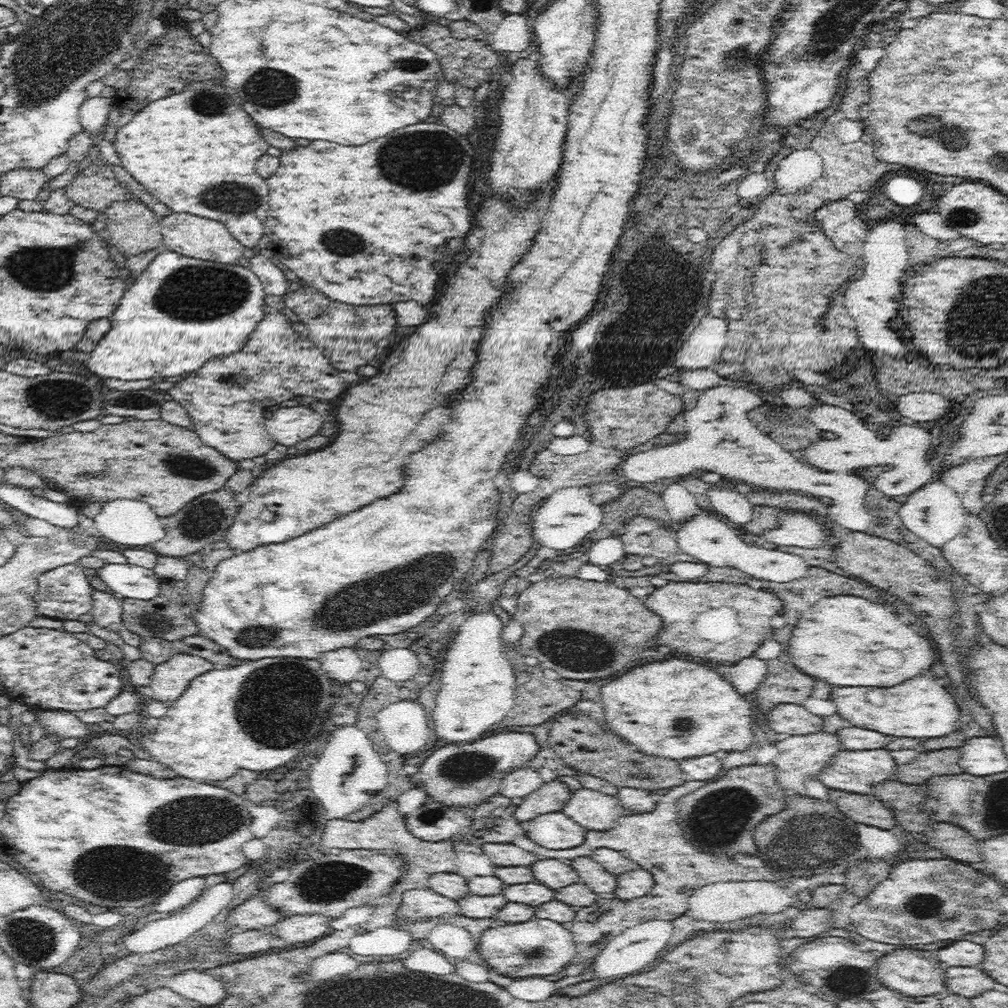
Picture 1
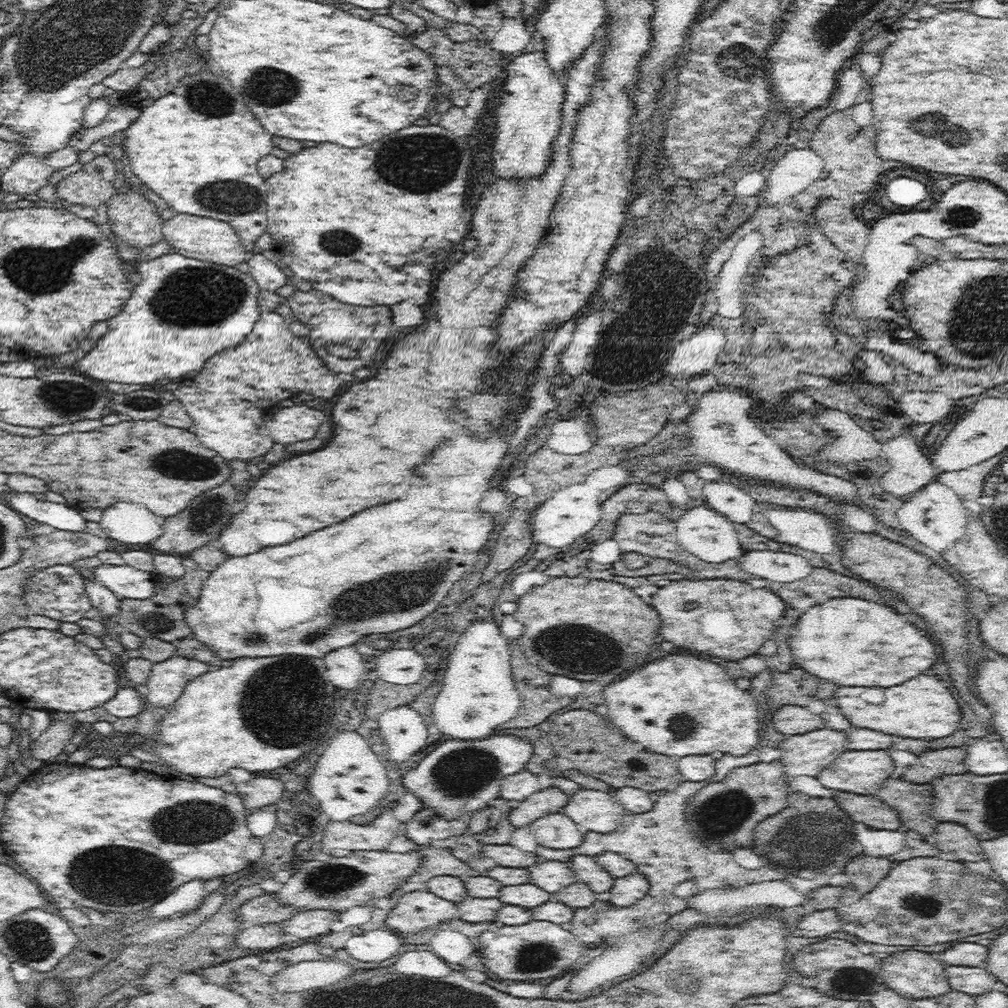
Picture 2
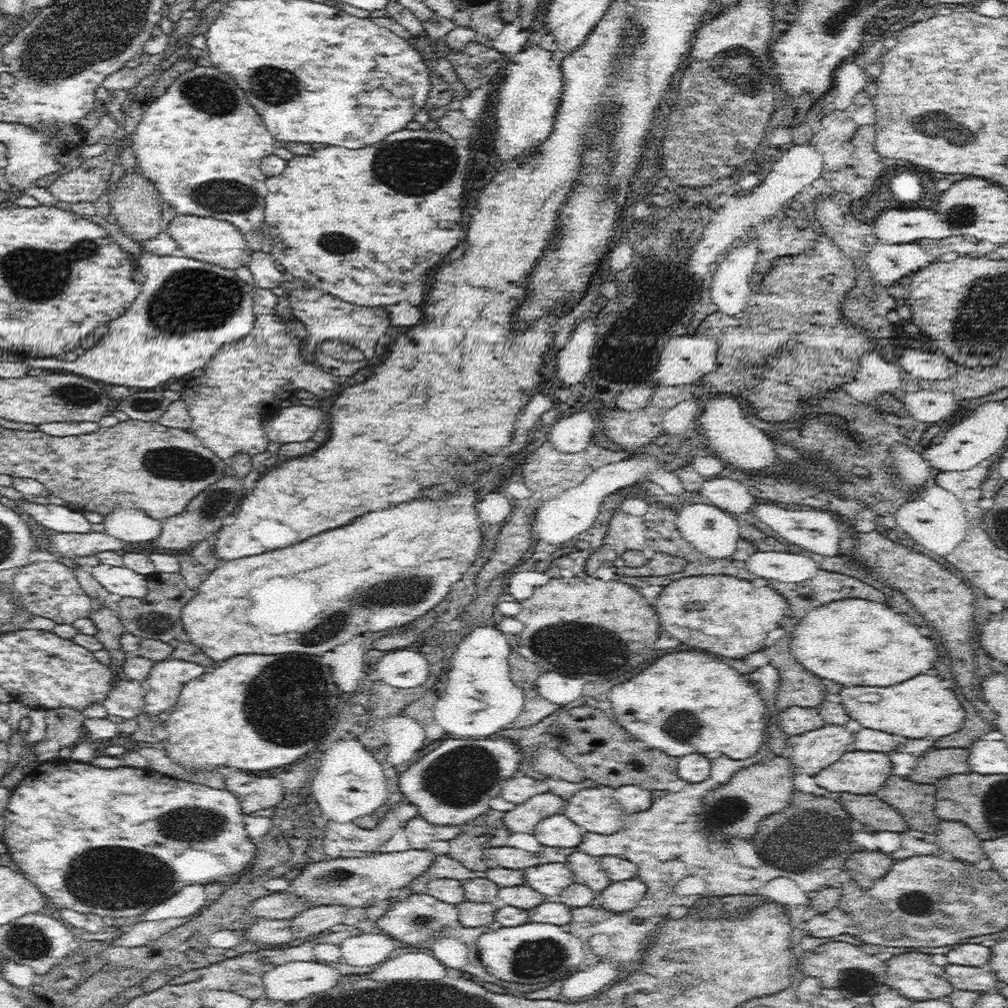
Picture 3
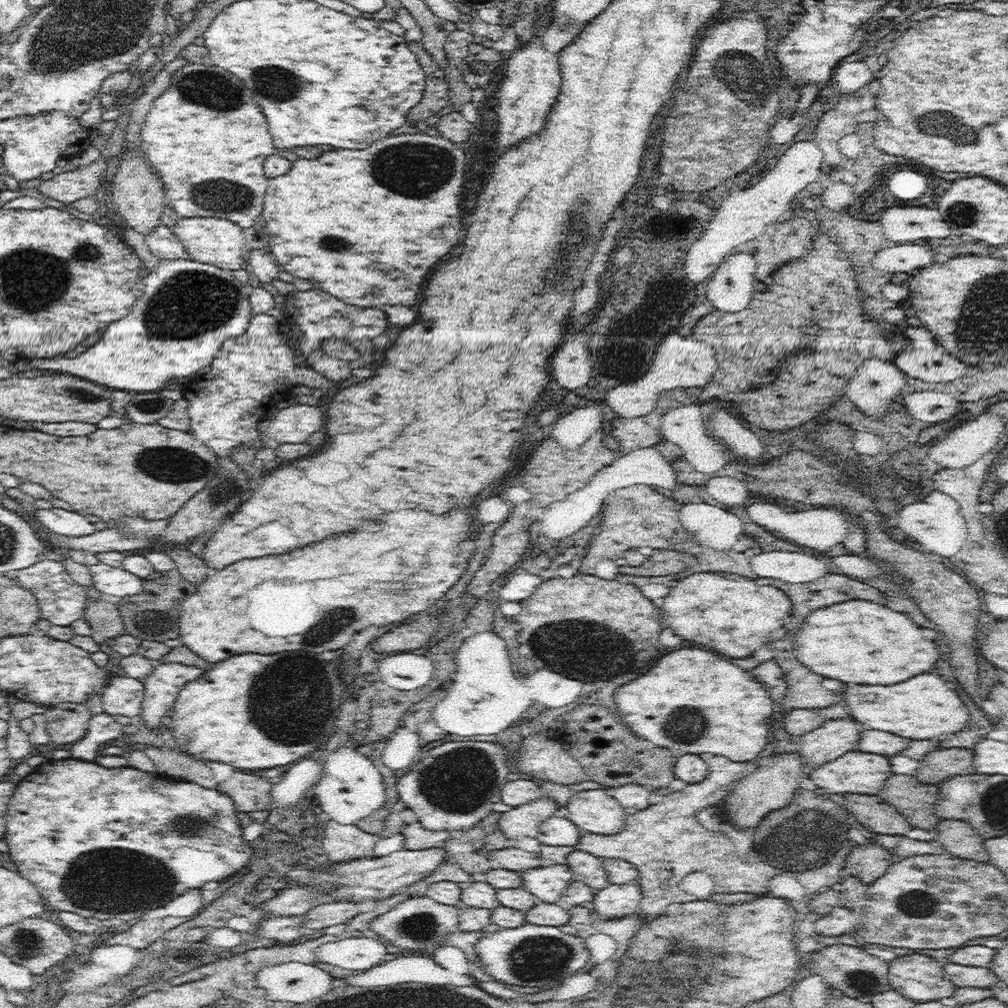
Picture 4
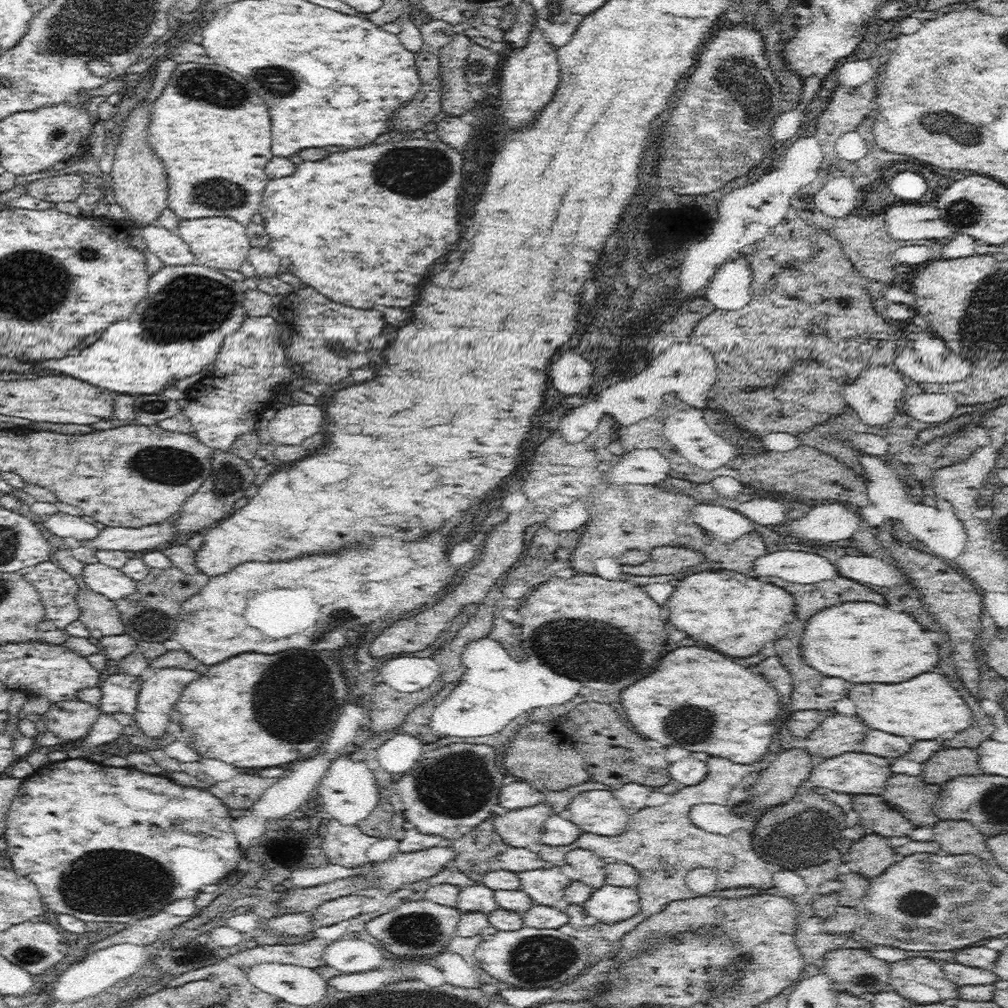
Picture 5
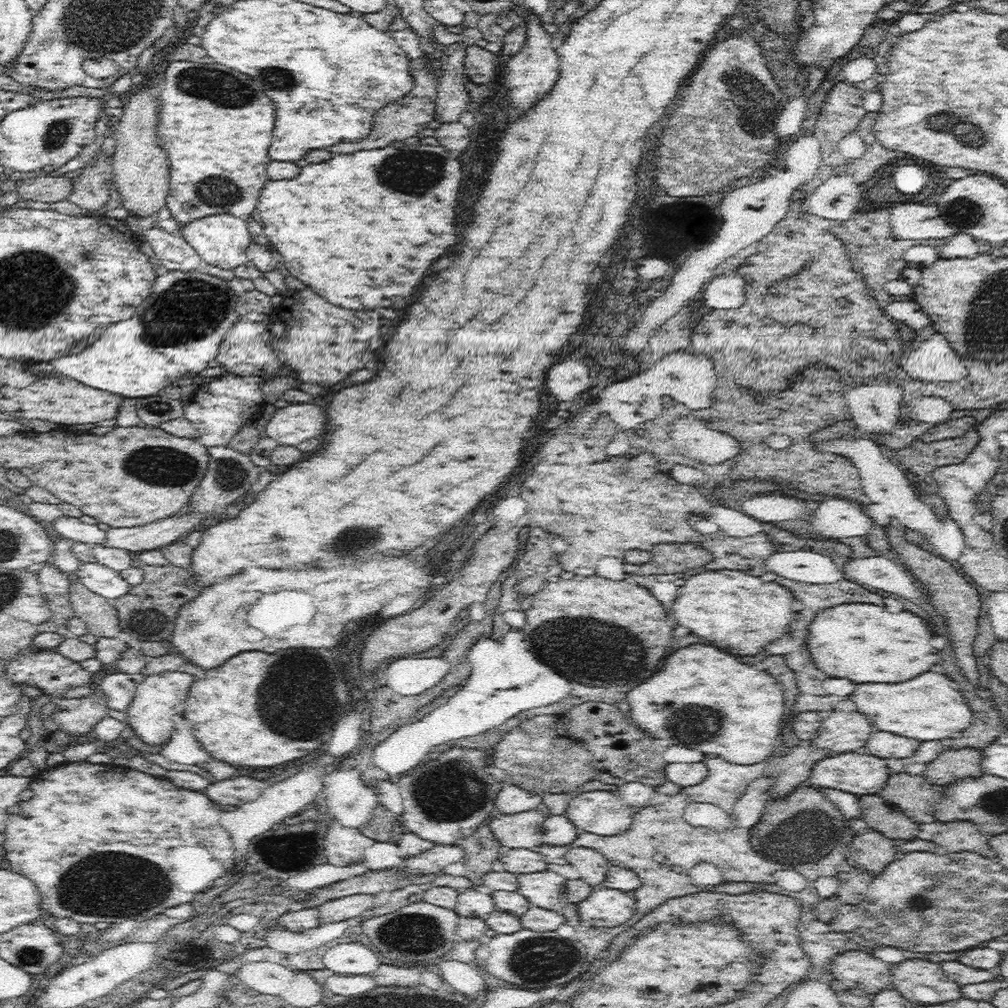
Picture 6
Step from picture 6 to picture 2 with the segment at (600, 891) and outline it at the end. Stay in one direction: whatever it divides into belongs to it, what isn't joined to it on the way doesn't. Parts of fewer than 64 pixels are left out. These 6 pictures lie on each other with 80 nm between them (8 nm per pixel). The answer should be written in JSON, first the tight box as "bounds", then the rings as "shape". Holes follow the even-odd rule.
{"bounds":[608,873,649,908],"shape":[[[644,873],[627,874],[613,880],[608,902],[616,908],[629,908],[648,894],[649,884]]]}

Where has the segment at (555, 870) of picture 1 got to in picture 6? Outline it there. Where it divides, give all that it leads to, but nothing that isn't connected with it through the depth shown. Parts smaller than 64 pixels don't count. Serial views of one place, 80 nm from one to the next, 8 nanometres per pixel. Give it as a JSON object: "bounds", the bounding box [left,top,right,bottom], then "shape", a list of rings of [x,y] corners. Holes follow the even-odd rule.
{"bounds":[517,872,566,909],"shape":[[[530,872],[517,874],[517,892],[536,907],[559,909],[564,903],[566,878],[556,872]]]}

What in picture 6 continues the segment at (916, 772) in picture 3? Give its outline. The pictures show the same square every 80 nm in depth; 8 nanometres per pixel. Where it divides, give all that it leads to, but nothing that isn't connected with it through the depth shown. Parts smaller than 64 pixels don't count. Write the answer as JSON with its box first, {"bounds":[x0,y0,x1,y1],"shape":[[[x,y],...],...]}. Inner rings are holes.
{"bounds":[926,748,983,786],"shape":[[[980,748],[946,750],[928,764],[926,778],[932,784],[945,786],[966,777],[982,776],[982,757],[983,749]]]}

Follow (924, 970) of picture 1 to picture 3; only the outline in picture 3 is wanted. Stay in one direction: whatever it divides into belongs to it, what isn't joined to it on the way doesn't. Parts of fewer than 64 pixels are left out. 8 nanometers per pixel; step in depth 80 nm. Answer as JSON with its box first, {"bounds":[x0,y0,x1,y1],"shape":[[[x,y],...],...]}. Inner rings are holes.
{"bounds":[885,951,952,1001],"shape":[[[914,951],[902,953],[894,955],[887,961],[885,984],[914,1001],[934,1000],[948,996],[952,992],[952,986],[944,970],[944,967],[934,964],[929,954]]]}

